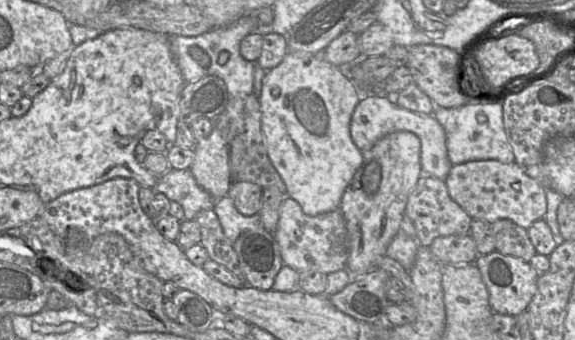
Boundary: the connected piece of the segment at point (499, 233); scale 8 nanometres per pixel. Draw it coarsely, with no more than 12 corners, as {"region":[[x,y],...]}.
{"region":[[492,224],[495,249],[526,262],[537,254],[527,230]]}

